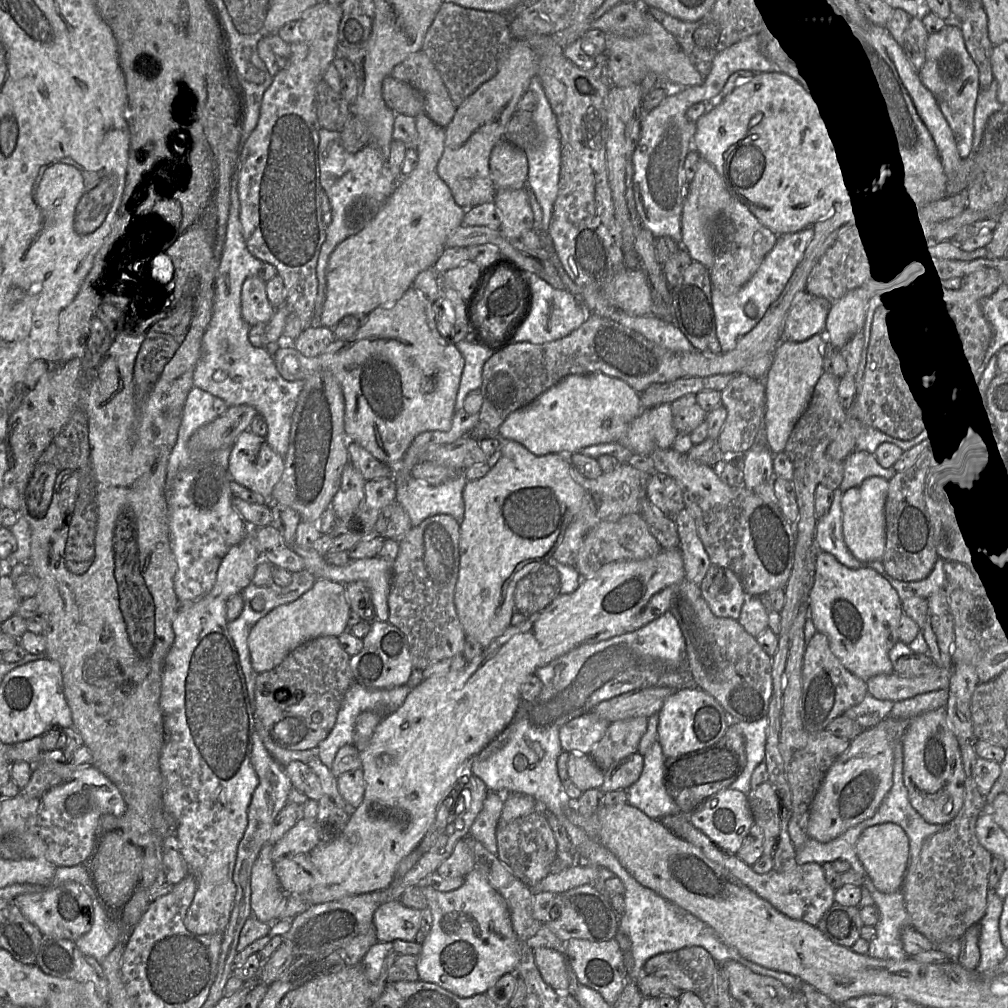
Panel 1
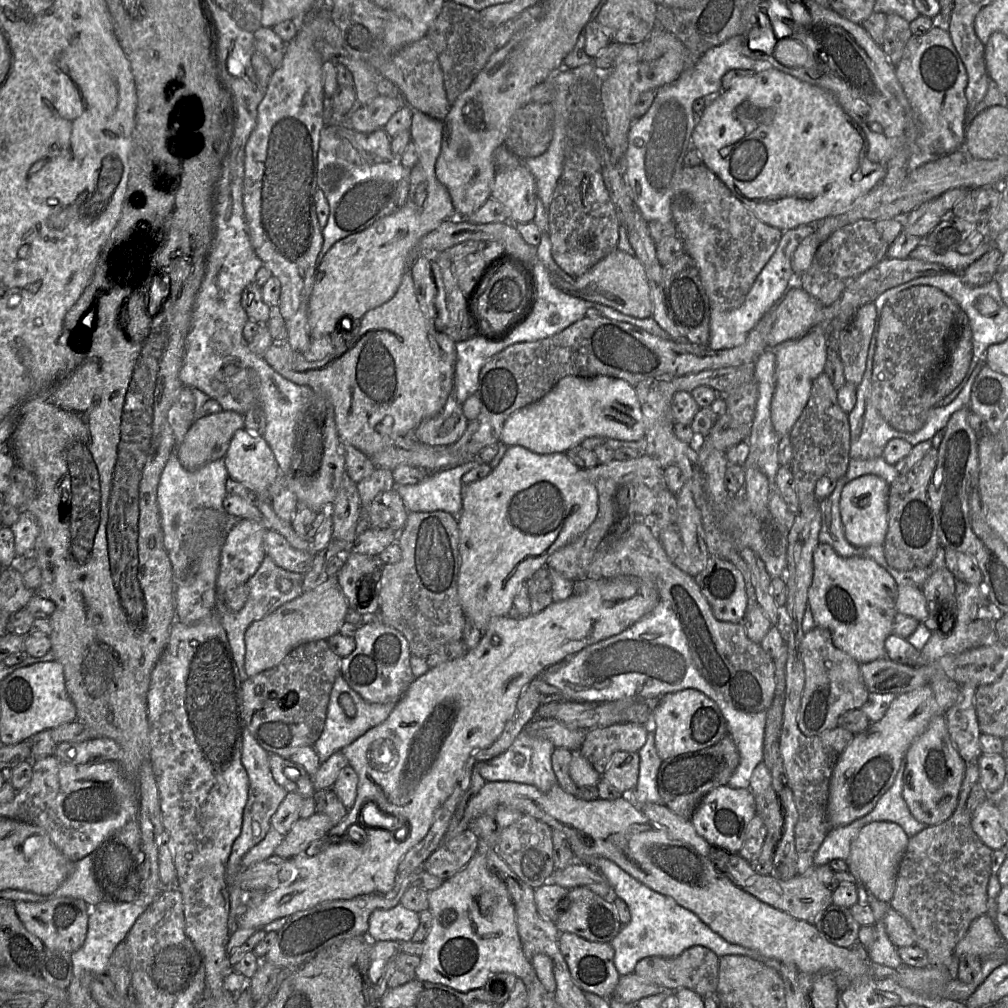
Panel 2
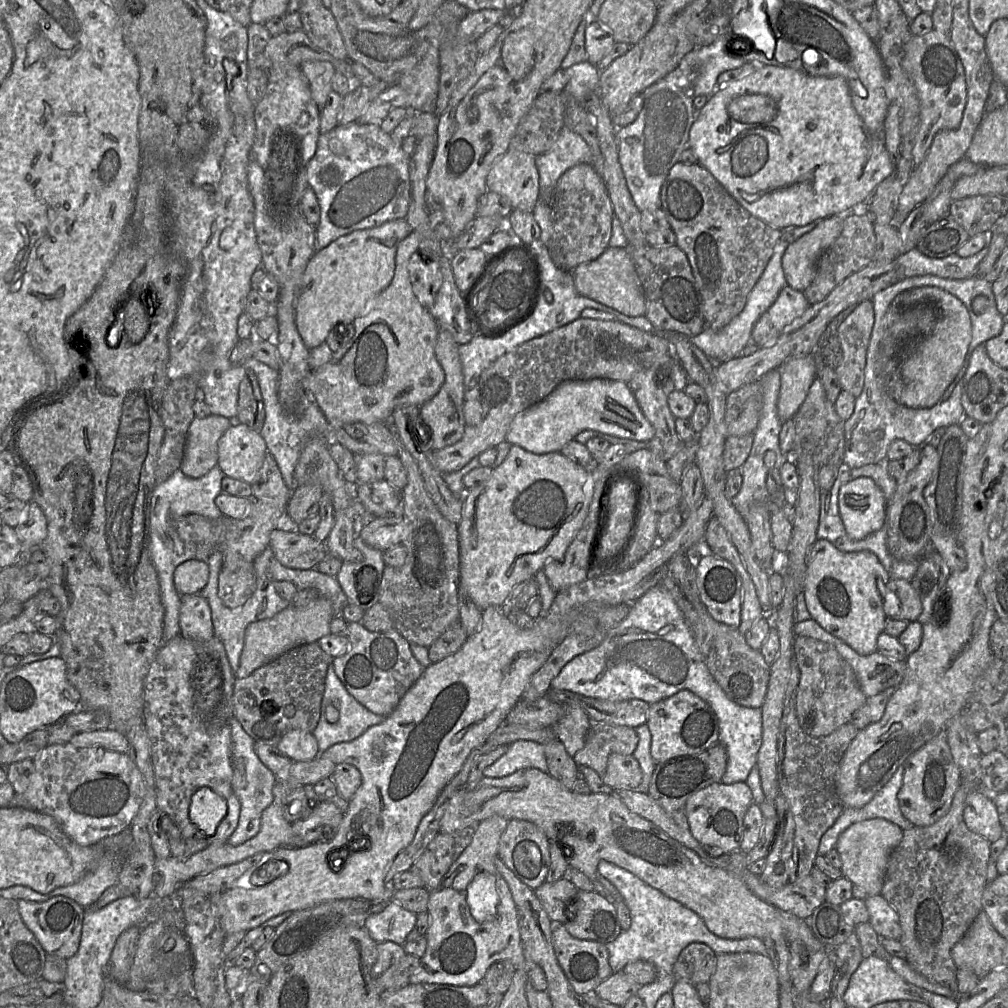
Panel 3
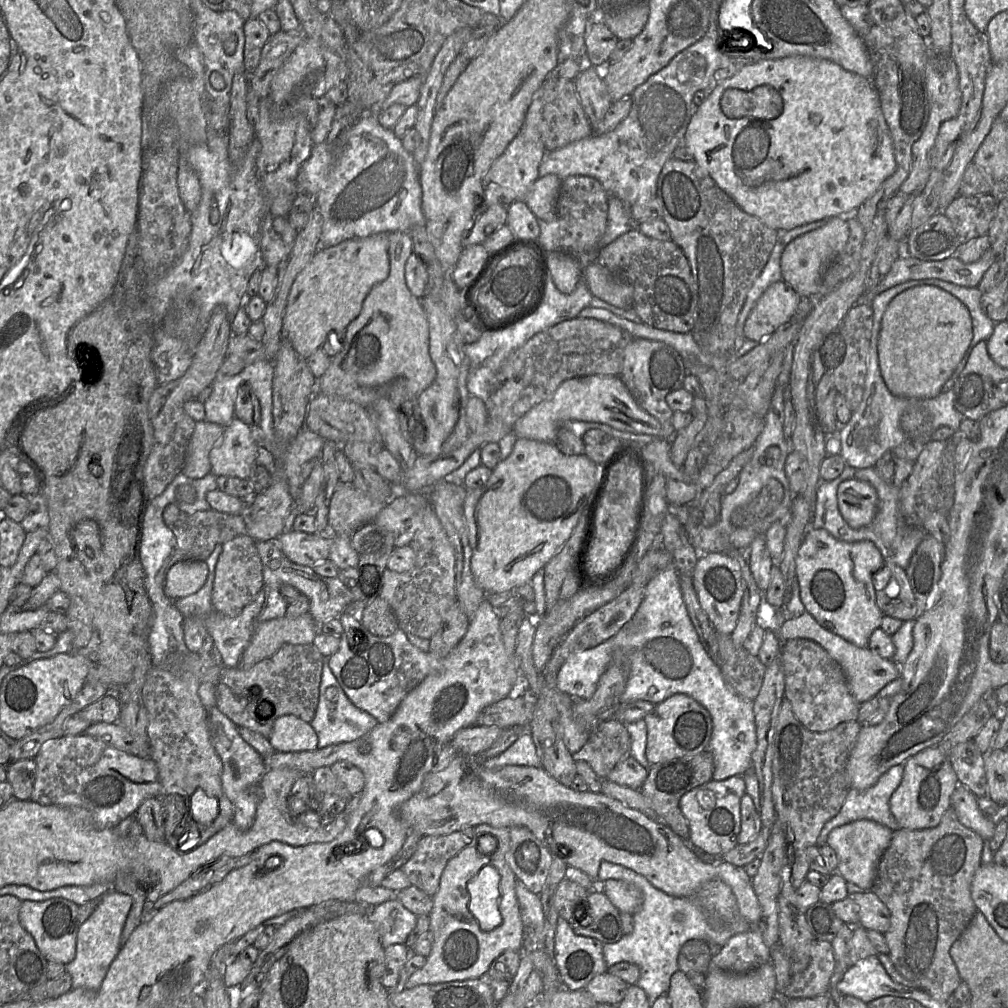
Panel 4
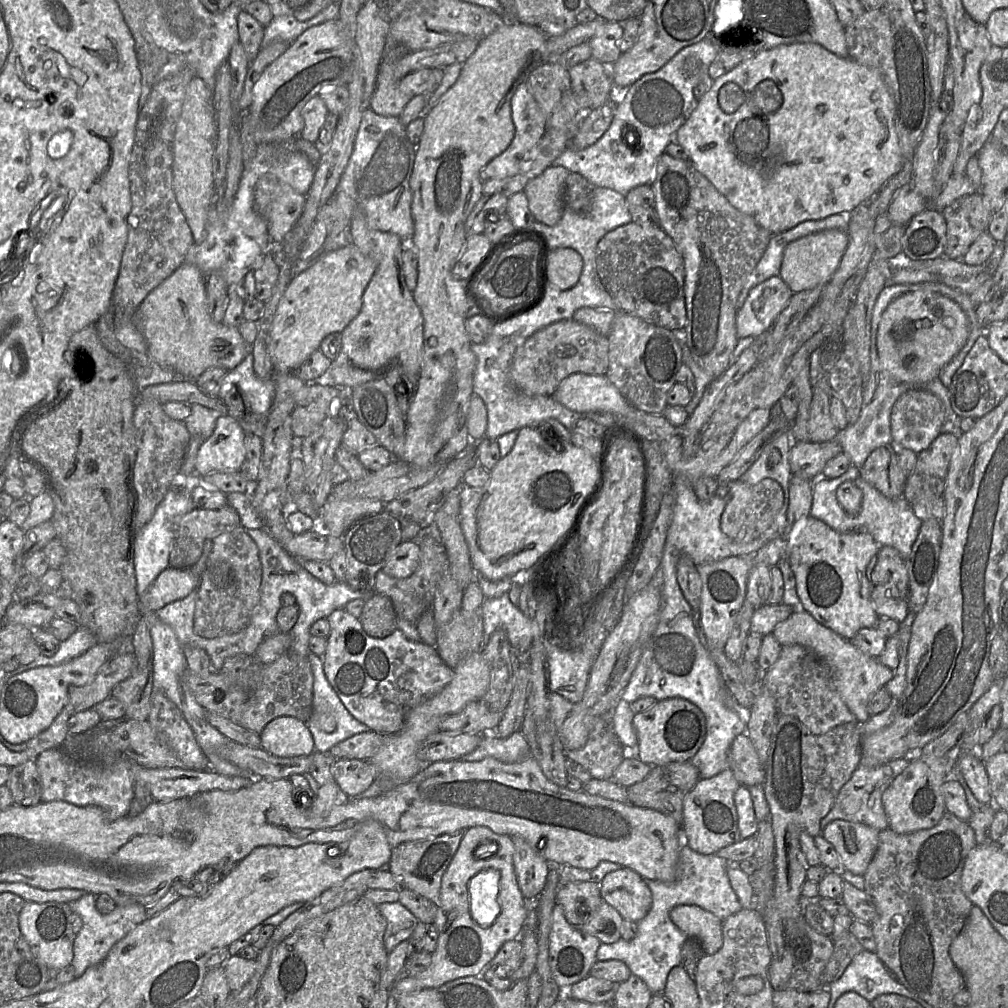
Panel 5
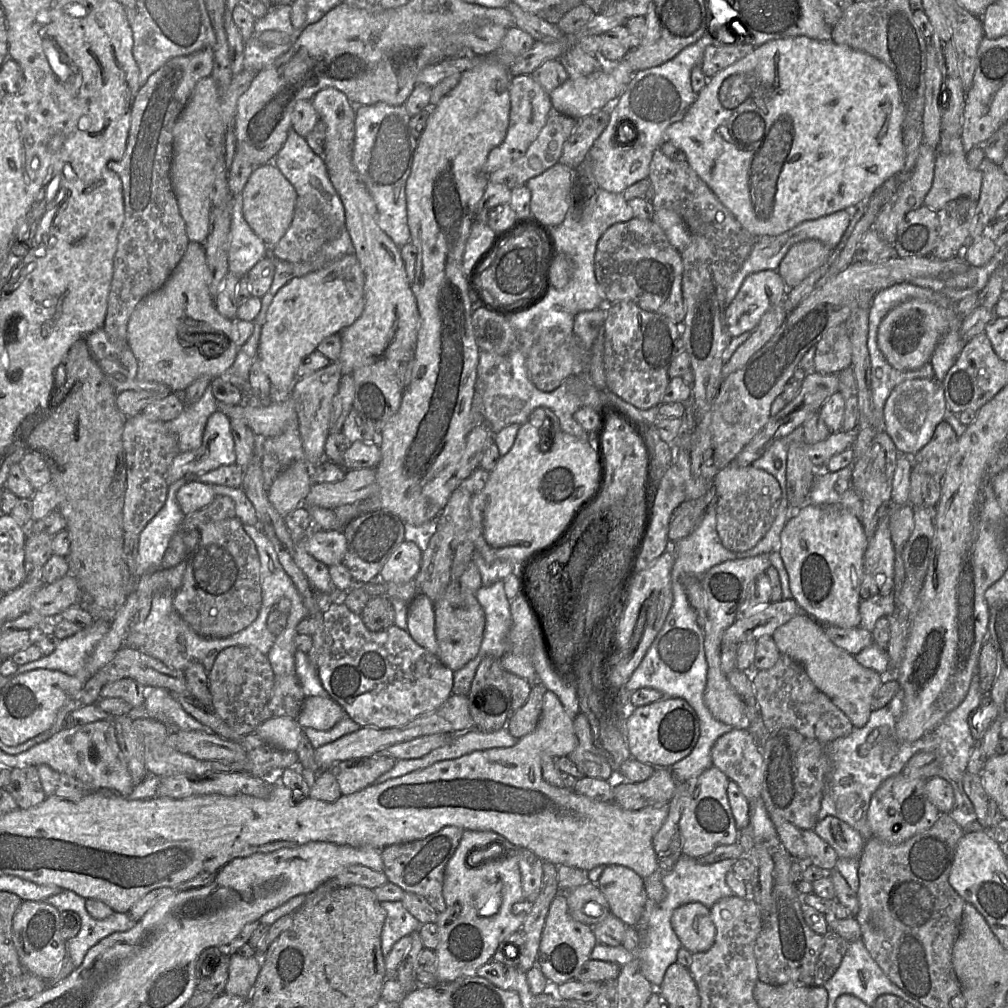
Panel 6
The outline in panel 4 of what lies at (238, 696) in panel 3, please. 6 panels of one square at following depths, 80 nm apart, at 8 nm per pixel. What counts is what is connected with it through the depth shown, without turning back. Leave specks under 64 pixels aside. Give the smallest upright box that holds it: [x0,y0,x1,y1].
[215,644,324,739]

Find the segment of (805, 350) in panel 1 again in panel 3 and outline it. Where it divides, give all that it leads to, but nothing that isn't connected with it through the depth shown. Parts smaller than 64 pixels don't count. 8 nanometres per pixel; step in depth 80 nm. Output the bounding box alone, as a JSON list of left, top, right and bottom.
[777,354,818,422]

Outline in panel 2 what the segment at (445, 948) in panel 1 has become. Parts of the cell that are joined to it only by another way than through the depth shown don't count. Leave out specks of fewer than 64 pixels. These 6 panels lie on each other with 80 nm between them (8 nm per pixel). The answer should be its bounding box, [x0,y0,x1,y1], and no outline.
[415,839,531,992]

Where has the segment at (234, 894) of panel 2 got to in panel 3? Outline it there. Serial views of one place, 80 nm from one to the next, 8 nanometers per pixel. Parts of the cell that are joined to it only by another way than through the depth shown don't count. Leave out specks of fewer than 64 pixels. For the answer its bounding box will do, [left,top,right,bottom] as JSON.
[228,718,277,846]

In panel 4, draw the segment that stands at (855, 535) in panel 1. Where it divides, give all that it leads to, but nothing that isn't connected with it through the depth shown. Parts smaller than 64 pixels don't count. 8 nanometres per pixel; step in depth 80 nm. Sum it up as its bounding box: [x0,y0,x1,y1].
[837,478,878,529]

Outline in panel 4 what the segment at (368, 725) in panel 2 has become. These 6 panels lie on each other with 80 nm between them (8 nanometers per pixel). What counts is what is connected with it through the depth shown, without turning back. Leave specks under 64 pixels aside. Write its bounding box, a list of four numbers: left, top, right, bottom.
[309,658,378,749]

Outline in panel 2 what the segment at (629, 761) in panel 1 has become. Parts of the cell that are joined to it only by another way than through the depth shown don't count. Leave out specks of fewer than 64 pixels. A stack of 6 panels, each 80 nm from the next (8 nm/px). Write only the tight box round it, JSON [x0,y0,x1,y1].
[602,752,639,794]

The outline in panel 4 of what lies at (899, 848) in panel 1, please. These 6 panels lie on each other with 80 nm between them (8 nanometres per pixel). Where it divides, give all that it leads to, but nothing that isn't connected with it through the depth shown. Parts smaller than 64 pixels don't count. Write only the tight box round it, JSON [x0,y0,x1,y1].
[827,819,893,891]

